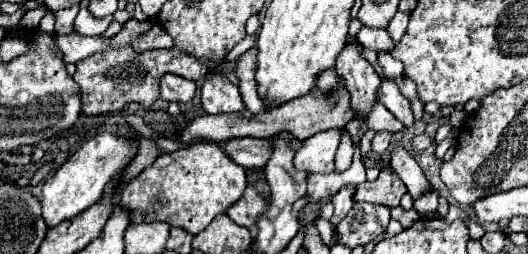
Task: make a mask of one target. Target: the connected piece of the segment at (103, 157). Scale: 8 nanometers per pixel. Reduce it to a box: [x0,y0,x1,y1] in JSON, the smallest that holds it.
[43,133,135,227]

